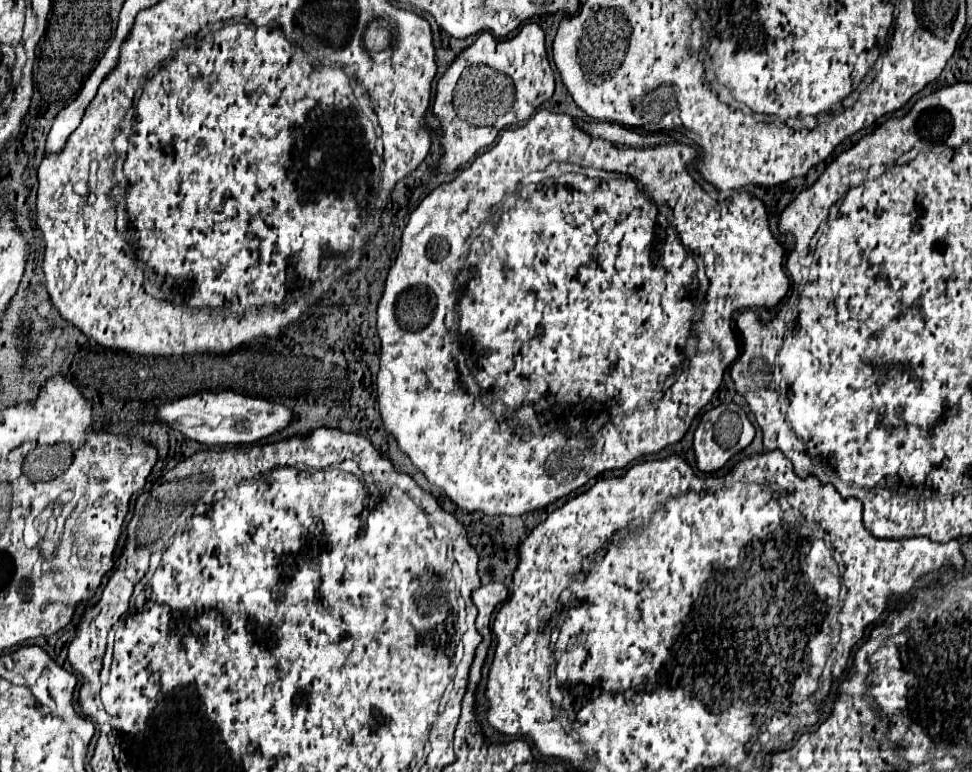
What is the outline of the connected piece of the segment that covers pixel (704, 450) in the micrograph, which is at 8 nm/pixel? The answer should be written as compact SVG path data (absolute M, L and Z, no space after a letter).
M720 404L720 406L704 412L704 416L700 418L700 424L694 432L694 452L696 452L698 468L702 472L720 470L736 452L740 452L742 448L746 448L752 442L754 434L756 434L756 430L752 426L746 410L736 404L730 404L730 406Z

